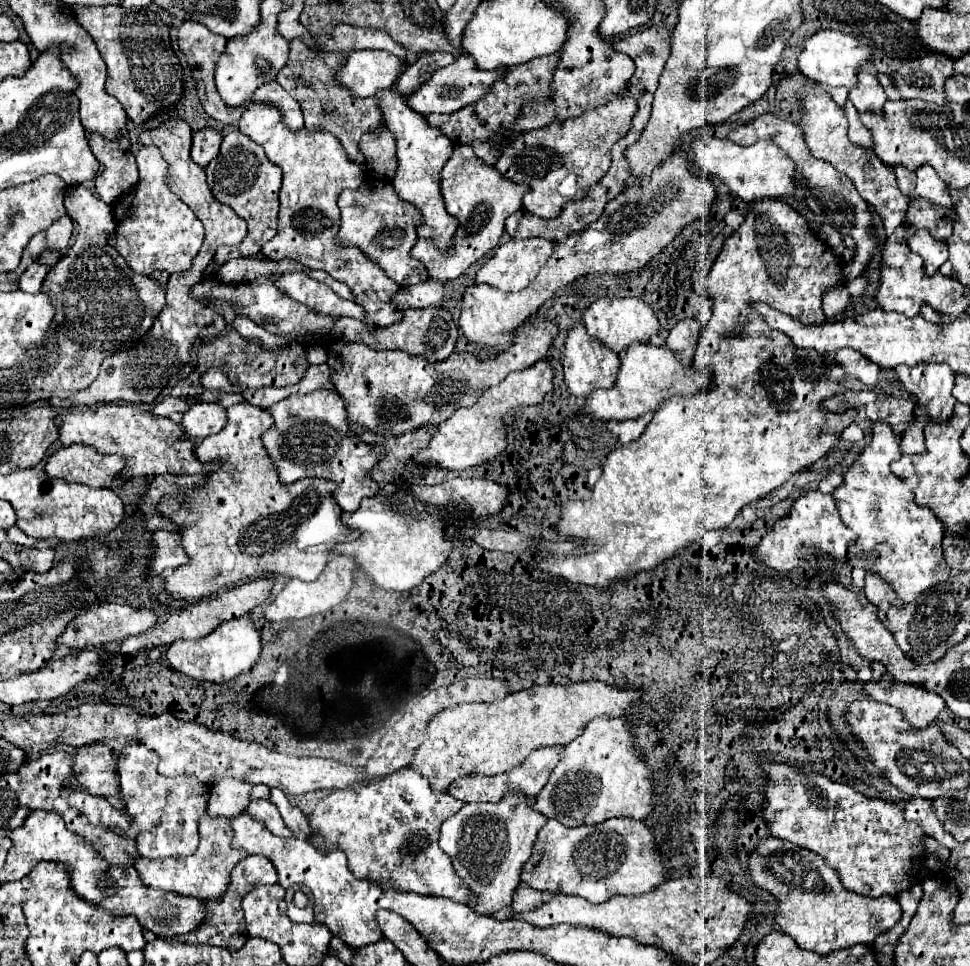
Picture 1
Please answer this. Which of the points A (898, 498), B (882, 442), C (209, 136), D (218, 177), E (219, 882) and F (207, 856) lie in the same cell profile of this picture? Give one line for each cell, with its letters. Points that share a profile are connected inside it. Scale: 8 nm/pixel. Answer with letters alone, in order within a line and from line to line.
A B
C
D
E F

